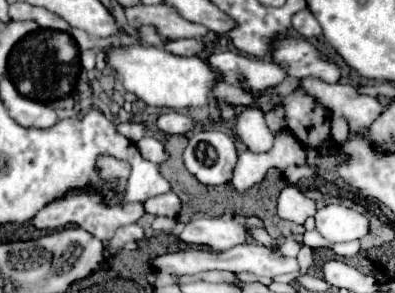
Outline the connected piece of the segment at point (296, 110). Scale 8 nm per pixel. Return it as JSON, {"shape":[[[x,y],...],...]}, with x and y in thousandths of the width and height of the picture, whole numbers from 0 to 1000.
{"shape":[[[742,311],[716,338],[716,358],[671,392],[691,454],[732,440],[767,495],[818,509],[848,495],[833,461],[833,386],[803,345],[762,311]]]}

